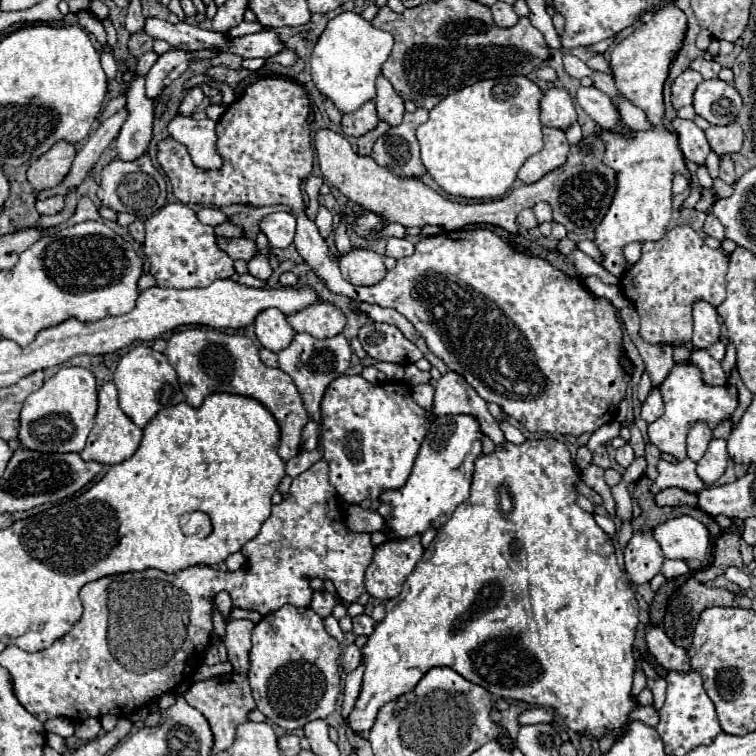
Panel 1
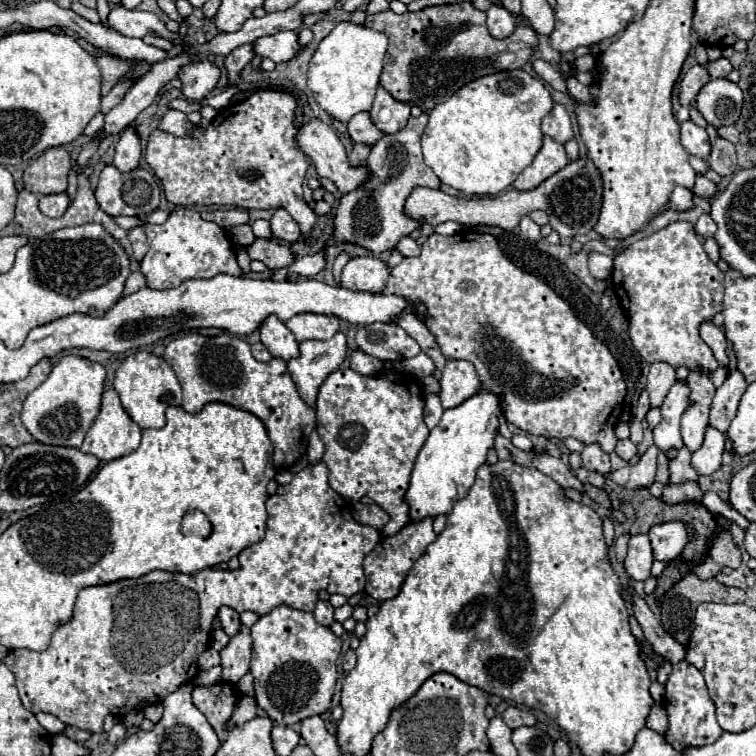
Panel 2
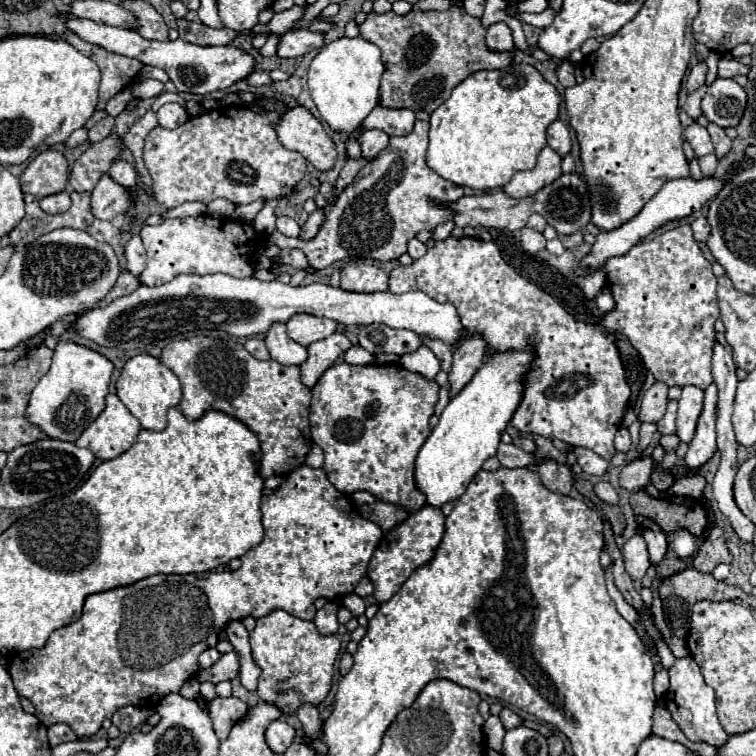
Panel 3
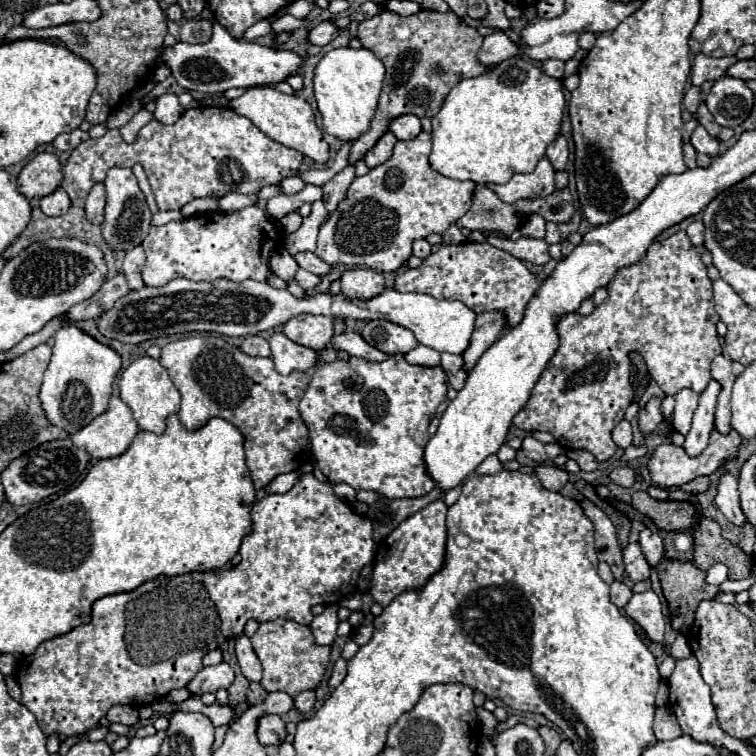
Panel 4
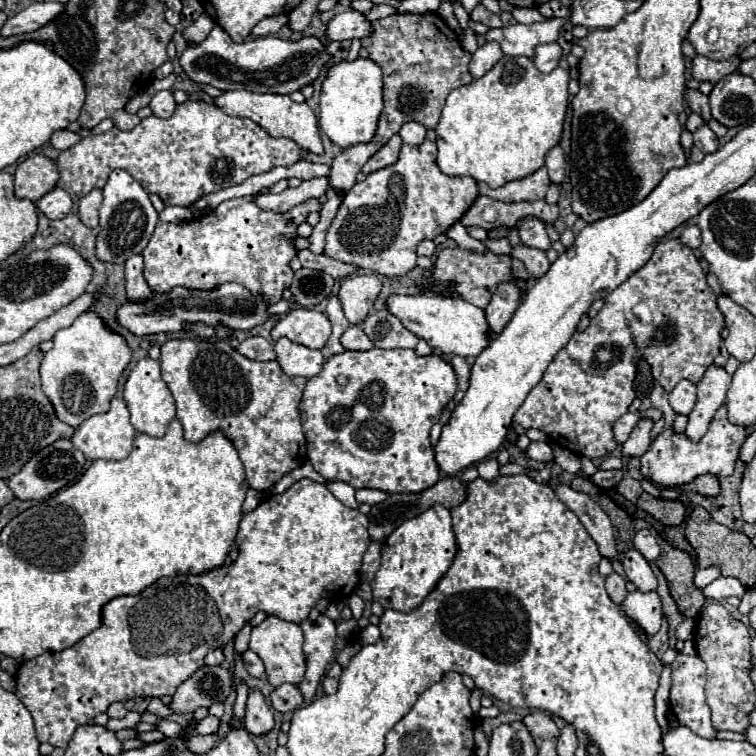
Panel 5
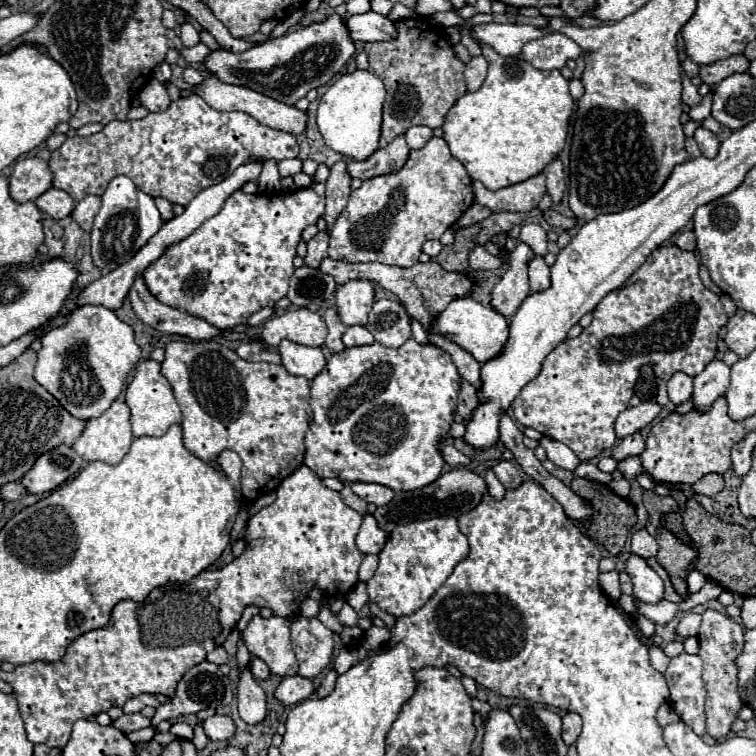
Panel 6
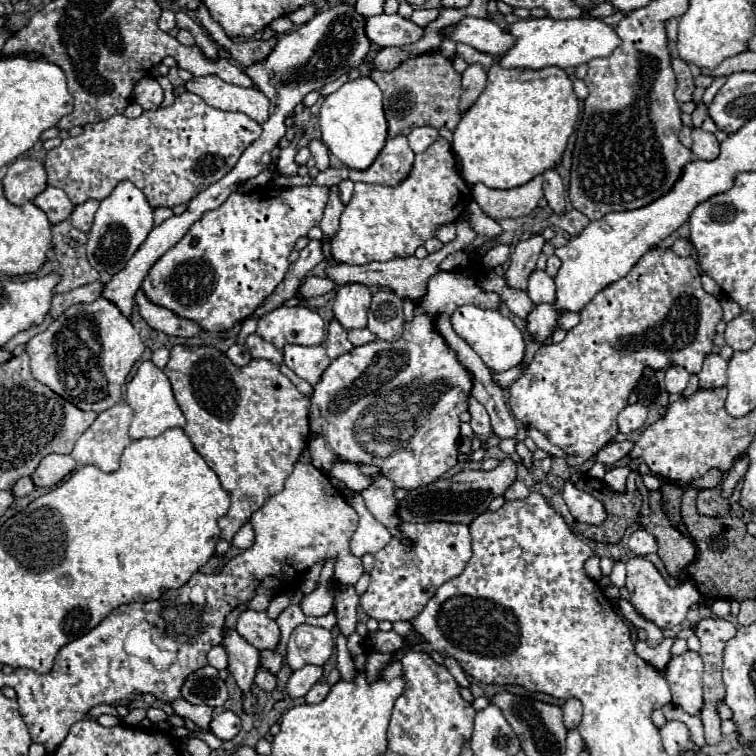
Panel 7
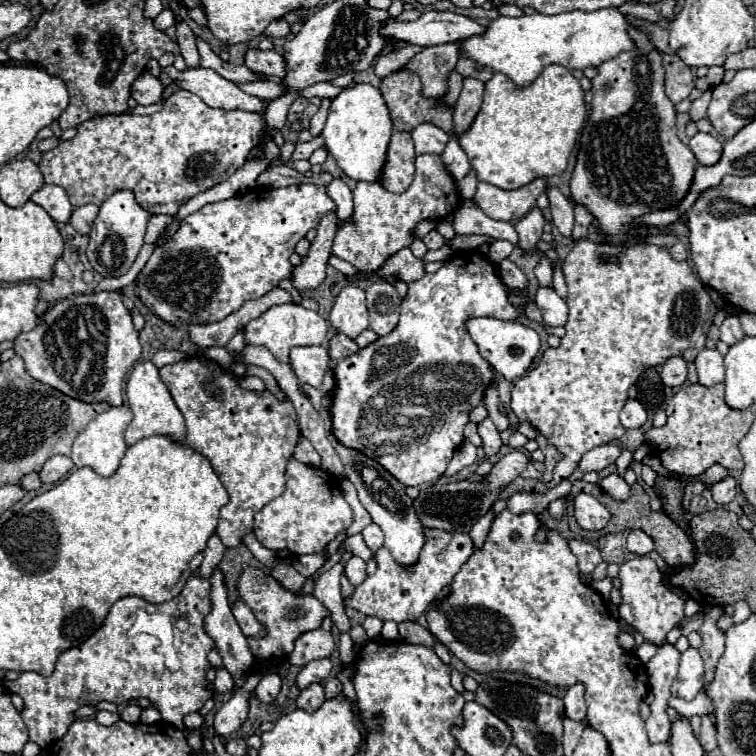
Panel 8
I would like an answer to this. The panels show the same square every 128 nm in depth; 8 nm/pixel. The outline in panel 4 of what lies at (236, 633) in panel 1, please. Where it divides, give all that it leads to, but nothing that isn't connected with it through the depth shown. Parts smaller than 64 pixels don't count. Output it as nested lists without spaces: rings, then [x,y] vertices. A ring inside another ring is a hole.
[[[220,662],[216,666],[204,666],[190,682],[188,682],[188,692],[192,696],[202,696],[206,692],[216,694],[220,688],[228,690],[230,684],[234,682],[234,670],[230,664]]]

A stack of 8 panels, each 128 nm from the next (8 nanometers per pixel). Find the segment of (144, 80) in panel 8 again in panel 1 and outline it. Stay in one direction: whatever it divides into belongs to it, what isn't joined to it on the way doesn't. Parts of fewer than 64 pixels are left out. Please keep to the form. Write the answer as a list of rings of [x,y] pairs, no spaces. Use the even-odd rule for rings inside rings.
[[[176,114],[168,124],[168,134],[188,148],[192,162],[198,168],[220,168],[222,158],[216,152],[214,128],[216,128],[216,122],[210,118],[194,120],[190,116]]]

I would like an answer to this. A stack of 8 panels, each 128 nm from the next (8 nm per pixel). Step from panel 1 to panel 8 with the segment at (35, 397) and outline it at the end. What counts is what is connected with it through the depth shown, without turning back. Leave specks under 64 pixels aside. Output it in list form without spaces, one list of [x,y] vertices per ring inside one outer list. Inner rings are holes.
[[[90,292],[76,294],[64,300],[54,302],[44,318],[32,332],[20,334],[14,338],[14,352],[24,360],[26,372],[42,384],[48,384],[72,398],[82,402],[110,402],[112,406],[122,404],[122,380],[126,372],[140,358],[142,346],[138,342],[138,332],[134,330],[130,310],[122,302],[120,292]]]

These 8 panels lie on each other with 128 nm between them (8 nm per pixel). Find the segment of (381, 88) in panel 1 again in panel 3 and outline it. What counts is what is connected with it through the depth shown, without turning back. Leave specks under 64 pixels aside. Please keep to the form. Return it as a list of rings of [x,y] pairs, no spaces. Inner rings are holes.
[[[378,104],[362,122],[362,130],[380,128],[388,136],[406,136],[408,132],[412,132],[414,122],[416,122],[416,118],[414,118],[412,110],[406,110],[406,108],[390,110],[390,108],[384,108]]]

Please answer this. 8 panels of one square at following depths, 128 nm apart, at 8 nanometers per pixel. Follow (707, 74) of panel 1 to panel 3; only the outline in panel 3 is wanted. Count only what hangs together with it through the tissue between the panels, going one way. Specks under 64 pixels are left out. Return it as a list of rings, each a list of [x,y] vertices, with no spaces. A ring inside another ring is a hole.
[[[722,58],[720,64],[718,64],[718,76],[722,76],[722,78],[734,78],[738,74],[748,74],[748,68],[750,66],[738,62],[736,58]]]

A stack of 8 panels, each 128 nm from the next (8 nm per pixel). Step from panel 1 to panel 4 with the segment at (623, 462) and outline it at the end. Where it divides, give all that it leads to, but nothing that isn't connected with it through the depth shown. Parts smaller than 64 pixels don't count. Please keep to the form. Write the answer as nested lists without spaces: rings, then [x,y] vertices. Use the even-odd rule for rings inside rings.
[[[622,420],[614,430],[612,430],[612,440],[616,442],[618,448],[628,448],[632,444],[632,428],[628,420]]]

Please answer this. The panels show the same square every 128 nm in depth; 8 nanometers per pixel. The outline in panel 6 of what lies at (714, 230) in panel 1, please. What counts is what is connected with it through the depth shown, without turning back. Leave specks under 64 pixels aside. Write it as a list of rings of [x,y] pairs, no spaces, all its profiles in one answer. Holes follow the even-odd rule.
[[[682,232],[678,238],[676,238],[676,246],[680,248],[680,250],[694,250],[696,248],[696,236],[694,236],[694,232]]]

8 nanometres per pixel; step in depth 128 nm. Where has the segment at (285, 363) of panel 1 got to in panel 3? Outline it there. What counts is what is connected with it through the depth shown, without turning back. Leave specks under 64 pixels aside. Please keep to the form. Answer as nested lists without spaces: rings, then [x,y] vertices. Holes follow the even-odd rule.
[[[334,332],[332,336],[324,338],[324,340],[318,340],[314,344],[308,346],[308,360],[300,366],[300,372],[302,372],[302,382],[312,388],[316,384],[316,380],[322,376],[322,372],[334,364],[334,360],[352,346],[352,342],[340,334],[340,332]],[[316,444],[310,448],[310,452],[308,452],[308,456],[306,456],[306,464],[308,464],[310,468],[320,468],[320,466],[324,464],[322,450],[320,450]]]

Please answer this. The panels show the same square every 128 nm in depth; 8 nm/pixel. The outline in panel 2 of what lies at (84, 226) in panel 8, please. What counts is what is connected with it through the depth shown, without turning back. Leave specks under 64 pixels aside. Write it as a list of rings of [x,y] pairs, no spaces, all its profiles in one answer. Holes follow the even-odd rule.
[[[104,166],[96,186],[96,202],[108,216],[148,216],[158,208],[160,184],[148,170],[134,170],[132,174],[120,174],[114,166]]]

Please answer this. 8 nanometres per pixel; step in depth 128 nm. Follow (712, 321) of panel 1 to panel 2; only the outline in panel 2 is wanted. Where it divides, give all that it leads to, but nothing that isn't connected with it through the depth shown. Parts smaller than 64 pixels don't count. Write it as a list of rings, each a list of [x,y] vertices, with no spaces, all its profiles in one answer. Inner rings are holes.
[[[704,322],[700,326],[700,336],[712,348],[714,358],[718,360],[718,366],[726,368],[728,374],[732,374],[730,372],[730,358],[728,358],[728,342],[726,342],[724,332],[718,326],[714,326],[714,322]]]

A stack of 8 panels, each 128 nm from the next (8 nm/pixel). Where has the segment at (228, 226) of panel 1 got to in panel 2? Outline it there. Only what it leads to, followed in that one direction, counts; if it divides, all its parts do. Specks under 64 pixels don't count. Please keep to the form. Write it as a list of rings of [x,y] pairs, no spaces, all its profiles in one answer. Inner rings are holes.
[[[243,224],[227,231],[235,245],[247,247],[256,239],[249,224]]]

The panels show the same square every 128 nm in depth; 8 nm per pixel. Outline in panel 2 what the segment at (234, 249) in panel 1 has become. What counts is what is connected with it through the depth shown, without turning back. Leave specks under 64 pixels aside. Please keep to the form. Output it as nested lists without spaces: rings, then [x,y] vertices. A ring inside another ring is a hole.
[[[254,240],[254,244],[248,246],[248,254],[252,260],[262,260],[268,268],[274,268],[274,270],[288,268],[296,260],[290,246],[274,240]]]

